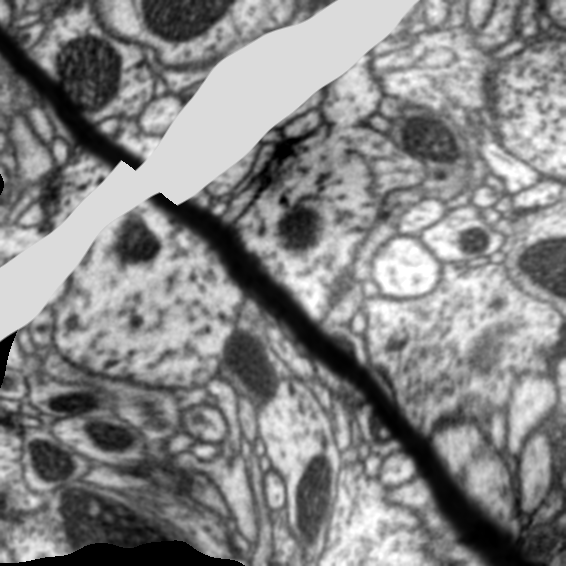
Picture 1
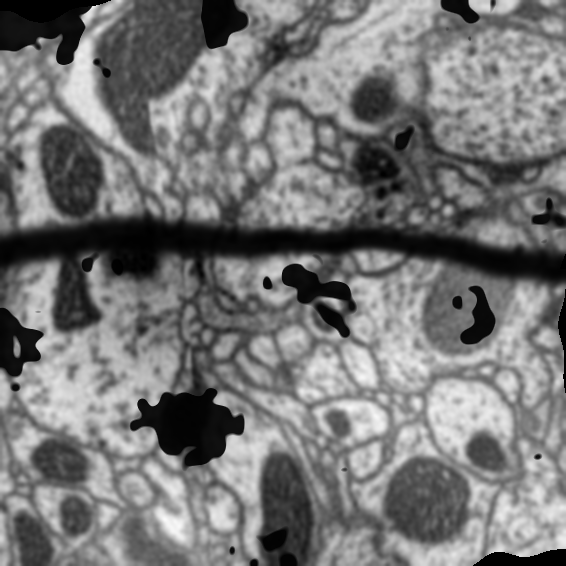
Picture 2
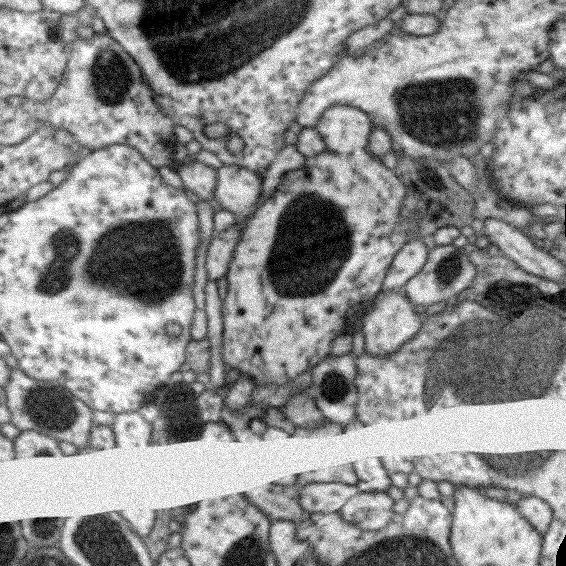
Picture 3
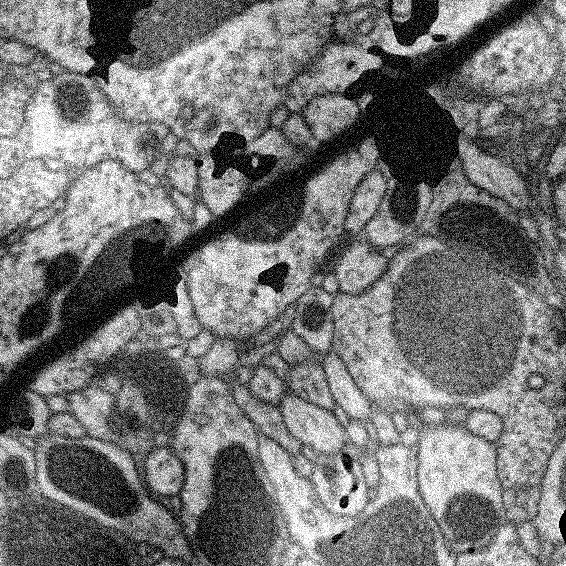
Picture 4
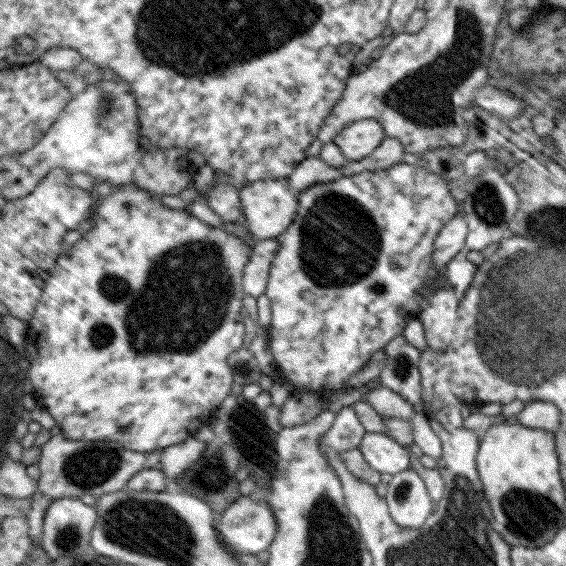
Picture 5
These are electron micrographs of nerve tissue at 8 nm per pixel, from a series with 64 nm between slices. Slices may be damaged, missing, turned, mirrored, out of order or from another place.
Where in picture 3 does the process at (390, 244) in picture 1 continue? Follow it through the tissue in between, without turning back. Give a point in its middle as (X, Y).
(389, 325)

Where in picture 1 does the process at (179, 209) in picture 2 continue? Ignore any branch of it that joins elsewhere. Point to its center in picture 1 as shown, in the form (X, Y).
(163, 114)

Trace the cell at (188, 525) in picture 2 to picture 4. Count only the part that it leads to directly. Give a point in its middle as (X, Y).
(90, 406)

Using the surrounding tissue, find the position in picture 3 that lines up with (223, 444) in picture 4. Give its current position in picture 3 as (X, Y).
(233, 545)

